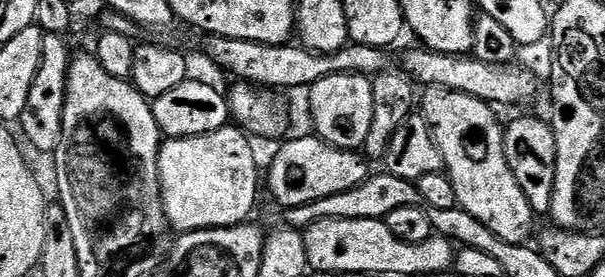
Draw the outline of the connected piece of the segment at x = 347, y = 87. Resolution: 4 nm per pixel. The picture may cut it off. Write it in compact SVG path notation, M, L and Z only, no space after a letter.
M334 74L325 76L325 80L317 80L309 88L311 94L311 122L315 125L314 133L324 142L333 144L342 150L362 151L365 140L369 136L369 128L373 125L373 88L371 78L365 74Z

